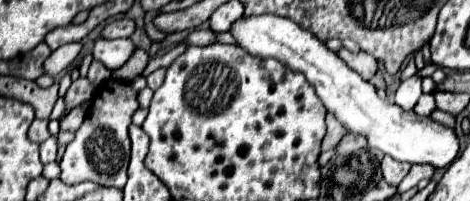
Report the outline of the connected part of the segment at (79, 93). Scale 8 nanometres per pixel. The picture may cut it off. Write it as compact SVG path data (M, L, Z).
M78 77L76 81L72 81L72 85L70 85L70 89L68 89L66 97L64 97L66 111L64 111L64 115L60 119L64 119L74 107L82 105L84 101L90 101L90 95L92 95L92 87L90 87L90 81L88 79Z

